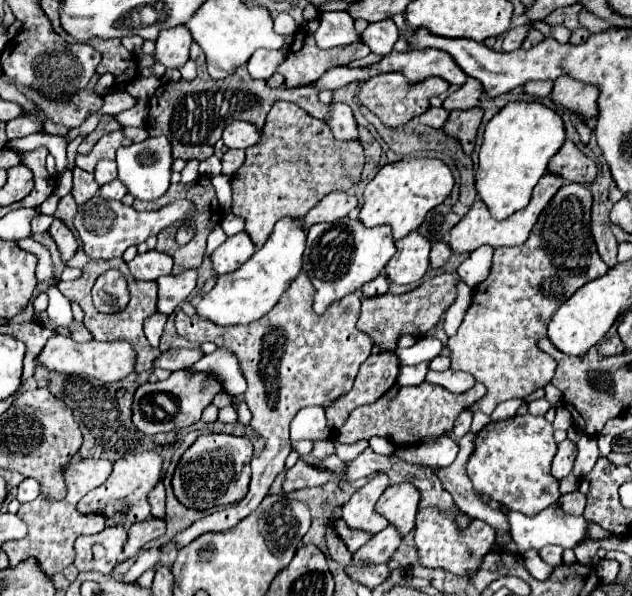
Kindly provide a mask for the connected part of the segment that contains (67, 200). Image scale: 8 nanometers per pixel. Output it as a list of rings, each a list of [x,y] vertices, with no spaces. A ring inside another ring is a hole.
[[[66,194],[66,196],[60,200],[60,204],[58,204],[56,212],[54,212],[54,216],[60,218],[60,220],[64,220],[66,226],[68,226],[75,234],[76,230],[73,227],[73,218],[76,216],[76,206],[78,206],[78,204],[74,202],[72,194]]]

